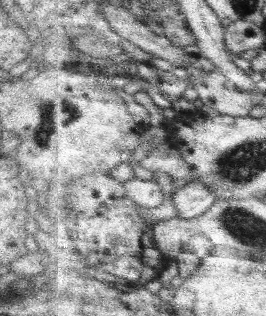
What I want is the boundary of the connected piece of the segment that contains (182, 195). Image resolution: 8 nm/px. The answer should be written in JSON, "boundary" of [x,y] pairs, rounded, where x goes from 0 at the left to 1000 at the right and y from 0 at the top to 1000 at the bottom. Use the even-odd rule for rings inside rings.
{"boundary":[[[726,566],[703,589],[665,598],[654,617],[658,652],[680,693],[718,696],[786,671],[820,620],[756,566]]]}

